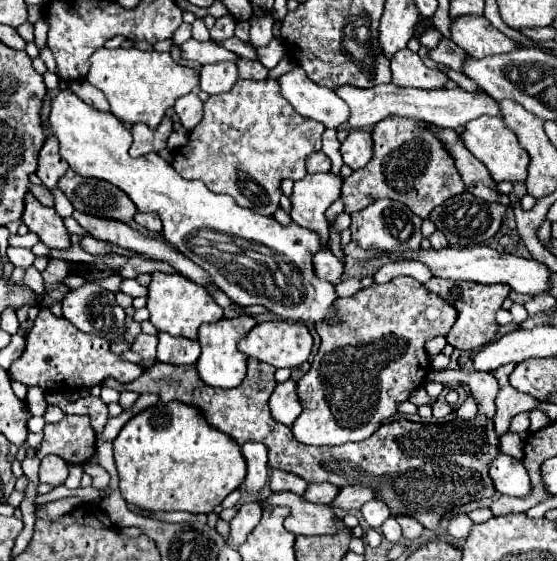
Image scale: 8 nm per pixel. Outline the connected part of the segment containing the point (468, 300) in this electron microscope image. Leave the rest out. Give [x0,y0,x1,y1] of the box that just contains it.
[425,278,511,350]

